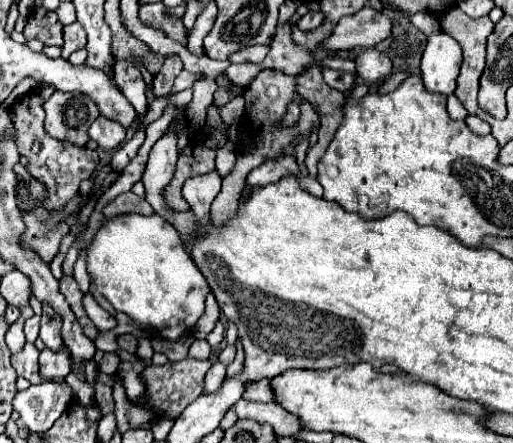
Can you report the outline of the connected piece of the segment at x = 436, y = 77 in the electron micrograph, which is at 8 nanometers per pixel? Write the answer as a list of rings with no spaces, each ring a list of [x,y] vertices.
[[[449,35],[429,37],[423,59],[421,77],[431,93],[451,95],[457,87],[461,67],[461,47]]]

